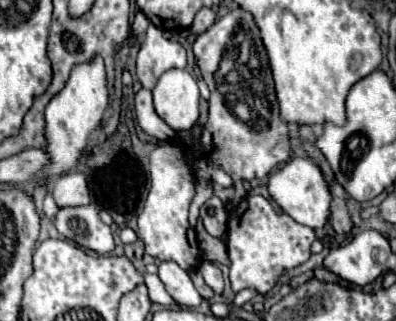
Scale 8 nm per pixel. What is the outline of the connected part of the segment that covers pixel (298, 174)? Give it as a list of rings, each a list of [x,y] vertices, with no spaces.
[[[291,158],[281,168],[271,172],[267,180],[269,196],[279,204],[279,208],[289,214],[295,222],[305,224],[309,228],[323,228],[329,218],[329,202],[331,194],[323,180],[319,166],[309,158]]]

